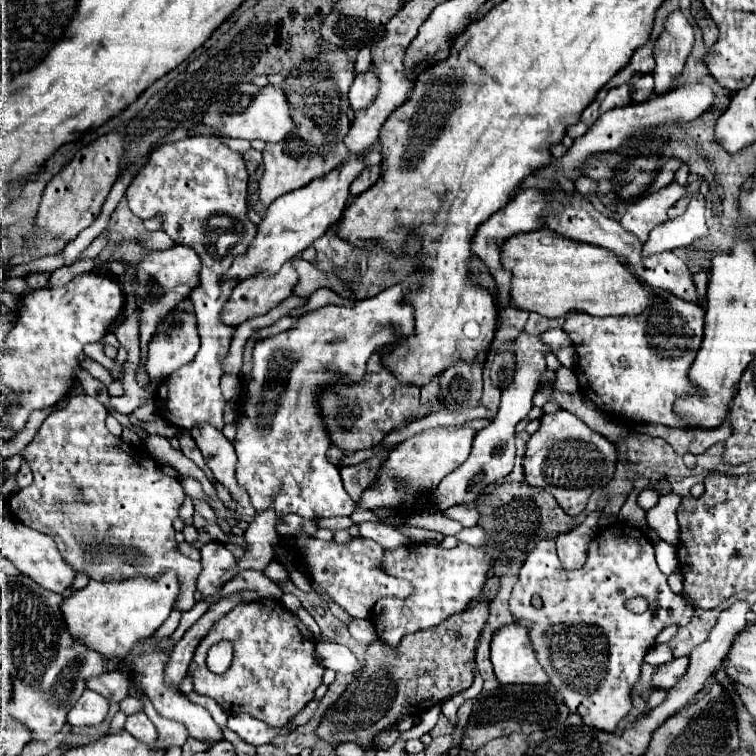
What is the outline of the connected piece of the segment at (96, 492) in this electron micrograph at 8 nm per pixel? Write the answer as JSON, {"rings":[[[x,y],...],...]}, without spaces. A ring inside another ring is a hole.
{"rings":[[[75,395],[75,397],[69,397],[69,401],[67,401],[67,405],[65,405],[63,409],[53,411],[53,413],[43,421],[43,425],[41,425],[41,429],[37,431],[35,439],[21,451],[21,455],[25,457],[25,461],[31,465],[31,471],[33,471],[33,477],[35,477],[35,479],[33,479],[33,483],[31,483],[29,487],[19,489],[19,491],[11,497],[11,501],[9,501],[11,513],[17,515],[17,519],[19,519],[23,525],[33,527],[33,529],[37,529],[37,531],[41,531],[41,533],[51,535],[51,537],[55,539],[57,547],[61,547],[61,553],[63,553],[65,561],[69,561],[79,573],[87,573],[87,575],[89,575],[91,579],[95,579],[95,581],[117,581],[117,579],[121,579],[121,577],[133,577],[133,575],[137,575],[137,573],[161,573],[161,569],[173,569],[173,571],[177,571],[179,581],[181,581],[181,593],[179,593],[179,597],[177,597],[175,607],[181,609],[181,611],[187,611],[187,609],[191,609],[191,607],[195,605],[193,593],[195,593],[195,579],[197,579],[197,575],[201,573],[201,563],[199,563],[199,561],[193,561],[193,559],[189,559],[189,557],[183,557],[181,553],[175,551],[177,543],[175,543],[175,531],[173,531],[173,527],[171,527],[171,521],[179,515],[179,509],[181,509],[183,499],[185,499],[185,491],[183,491],[179,479],[177,479],[177,477],[165,475],[165,473],[161,471],[161,467],[155,463],[155,459],[151,459],[151,455],[149,455],[143,447],[127,445],[127,443],[121,441],[121,437],[111,435],[109,429],[105,427],[107,415],[109,415],[107,409],[105,409],[95,397],[89,397],[89,395]],[[73,483],[77,483],[77,487],[81,489],[83,499],[85,499],[83,503],[71,503],[71,501],[69,501],[69,497],[71,497],[71,485],[73,485]]]}

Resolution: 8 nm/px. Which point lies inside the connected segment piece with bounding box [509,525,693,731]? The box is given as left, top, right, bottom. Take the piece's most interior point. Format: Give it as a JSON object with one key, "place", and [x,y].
{"place":[592,647]}

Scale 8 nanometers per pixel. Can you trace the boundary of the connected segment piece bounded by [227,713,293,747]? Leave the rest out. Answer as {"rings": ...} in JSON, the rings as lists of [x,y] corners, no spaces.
{"rings":[[[239,713],[239,715],[229,715],[229,723],[227,723],[229,729],[233,729],[235,733],[239,733],[239,737],[251,745],[263,745],[263,743],[269,743],[271,739],[279,737],[279,735],[287,735],[291,733],[293,729],[289,725],[283,725],[283,727],[271,727],[271,725],[265,725],[263,721],[251,717],[249,713]]]}

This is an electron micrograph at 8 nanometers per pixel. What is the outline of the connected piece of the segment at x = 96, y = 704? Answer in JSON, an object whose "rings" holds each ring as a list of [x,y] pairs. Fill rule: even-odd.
{"rings":[[[87,689],[67,713],[67,723],[71,727],[99,725],[107,717],[107,709],[109,701],[105,701],[105,697],[101,697],[99,693]]]}

